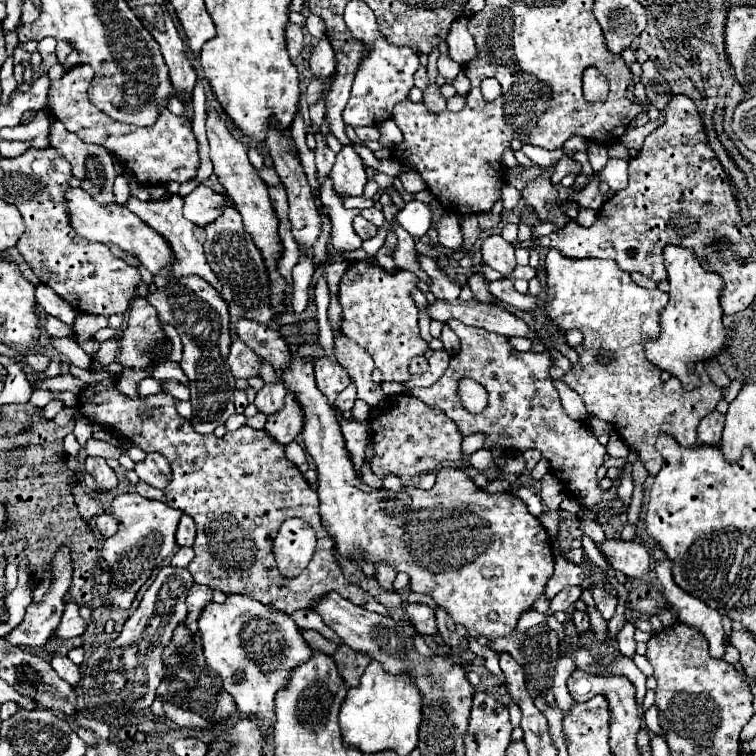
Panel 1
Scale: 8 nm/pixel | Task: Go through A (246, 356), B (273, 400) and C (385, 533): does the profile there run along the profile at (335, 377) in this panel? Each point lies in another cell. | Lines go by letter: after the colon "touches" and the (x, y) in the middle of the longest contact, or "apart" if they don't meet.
A: apart
B: apart
C: touches (318, 387)

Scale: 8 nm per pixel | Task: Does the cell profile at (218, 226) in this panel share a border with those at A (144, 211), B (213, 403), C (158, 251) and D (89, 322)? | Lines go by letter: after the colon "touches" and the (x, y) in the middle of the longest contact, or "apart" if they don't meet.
A: touches (208, 263)
B: touches (224, 300)
C: apart
D: apart

